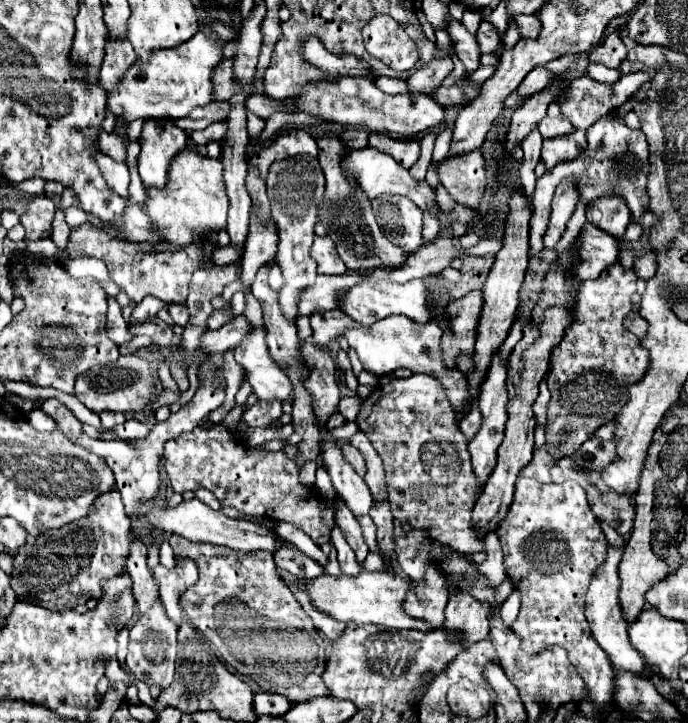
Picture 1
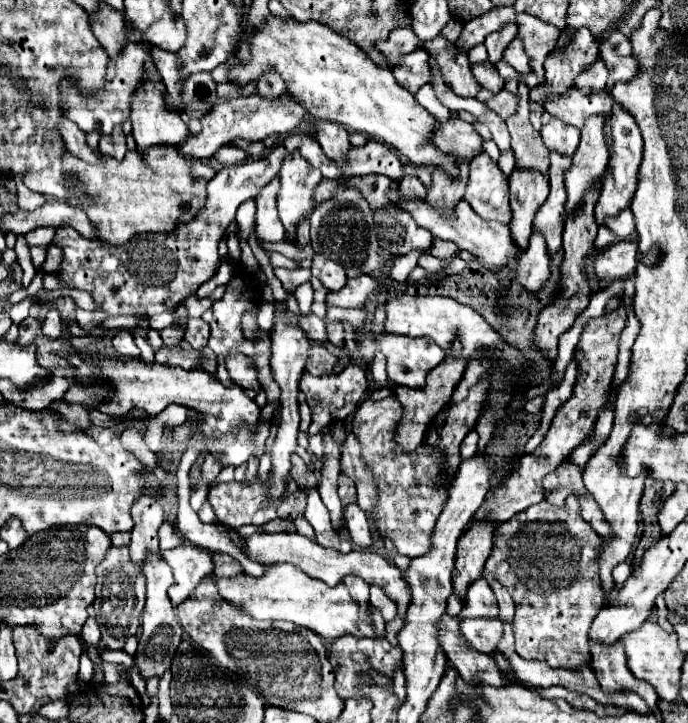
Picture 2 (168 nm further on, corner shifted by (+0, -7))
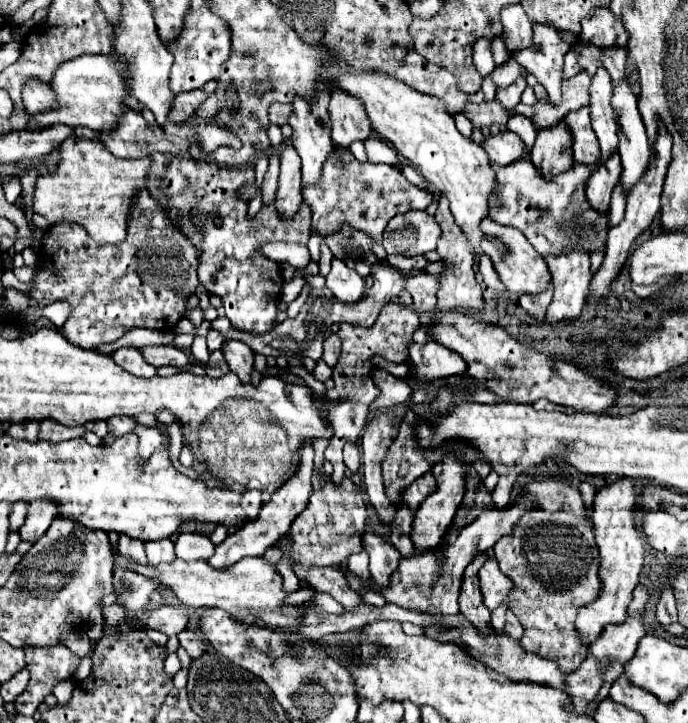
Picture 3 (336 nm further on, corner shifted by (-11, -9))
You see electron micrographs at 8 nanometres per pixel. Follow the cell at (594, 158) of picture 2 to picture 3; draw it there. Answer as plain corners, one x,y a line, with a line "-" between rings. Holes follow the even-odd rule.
597,69
597,73
591,79
591,105
589,105
591,125
599,139
599,147
601,147
601,157
595,163
595,167
607,161
617,151
617,145
619,145
617,121
615,121
615,109
611,105
611,95
613,95
613,85
611,85
611,79
607,77
607,71

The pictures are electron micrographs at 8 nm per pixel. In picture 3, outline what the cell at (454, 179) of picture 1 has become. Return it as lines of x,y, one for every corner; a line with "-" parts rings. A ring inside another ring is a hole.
525,159
513,161
513,163
505,165
505,167
493,165
493,171
495,171
495,179
497,179
497,187
499,189
495,189
491,193
491,197
489,197
489,217
493,221
497,221
499,225
517,227
527,237
527,241
535,247
537,253
545,255
551,249
559,249
559,245
563,245
563,237
571,237
571,233
579,233
579,237
583,237
583,245
587,245
587,251
595,251
605,243
607,231
609,231
609,227
607,227
609,219
607,217
599,217
599,213
595,213
587,205
585,191
583,191
583,197
579,197
579,205
575,205
575,209
567,211
567,207
569,207
567,201
571,201
571,193
575,193
575,185
583,185
585,187
585,181
589,179
589,167
587,165
573,165
573,169
569,173
561,173
553,181
545,181
539,173
535,173
531,161
525,161

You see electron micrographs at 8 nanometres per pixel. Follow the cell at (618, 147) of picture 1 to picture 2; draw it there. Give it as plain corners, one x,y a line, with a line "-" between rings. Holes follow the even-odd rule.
534,233
530,237
528,249
520,255
518,267
516,267
516,283
522,285
522,289
528,295
536,295
542,291
550,277
550,265
548,265
548,255
546,255
546,243
542,235

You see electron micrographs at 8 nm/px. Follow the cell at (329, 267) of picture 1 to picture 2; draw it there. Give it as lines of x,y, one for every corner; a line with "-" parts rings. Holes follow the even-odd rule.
316,255
314,257
312,275
318,277
322,281
322,285
326,289
330,289
330,291
340,291
348,281
344,269
338,263
334,263
328,257
324,257
324,255

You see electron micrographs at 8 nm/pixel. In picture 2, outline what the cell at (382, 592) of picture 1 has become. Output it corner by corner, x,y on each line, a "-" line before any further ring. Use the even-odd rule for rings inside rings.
280,563
280,567
268,567
262,577
252,577
246,573
236,577
222,577
216,581
216,587
224,601
240,607
246,615
260,621
290,621
298,627
312,629
324,639
336,639
348,633
356,637
376,635
374,625
360,619
360,607
352,601
344,583
328,587
326,583
308,577
304,571
288,563

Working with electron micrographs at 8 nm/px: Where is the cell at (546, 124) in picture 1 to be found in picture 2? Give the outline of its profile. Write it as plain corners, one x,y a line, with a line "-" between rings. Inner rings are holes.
552,119
548,125
542,127
542,139
550,151
572,157
580,143
580,131
572,125
562,123
560,119

